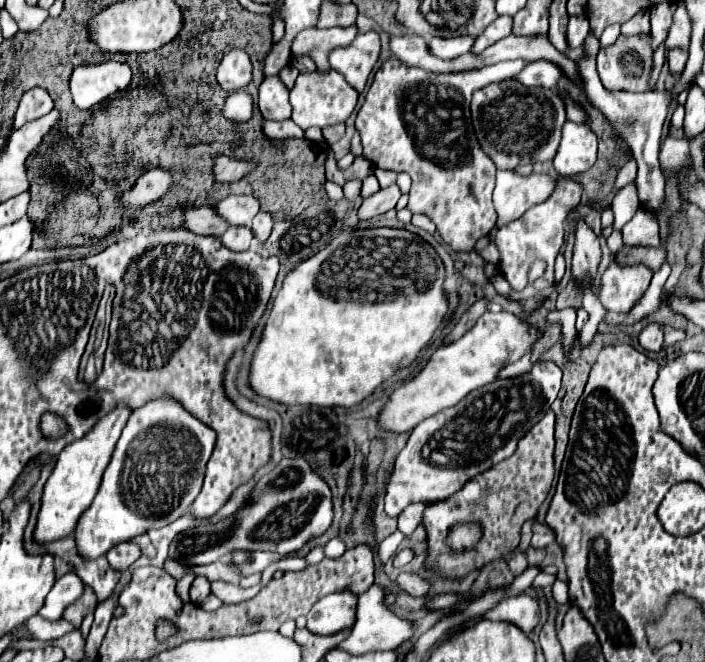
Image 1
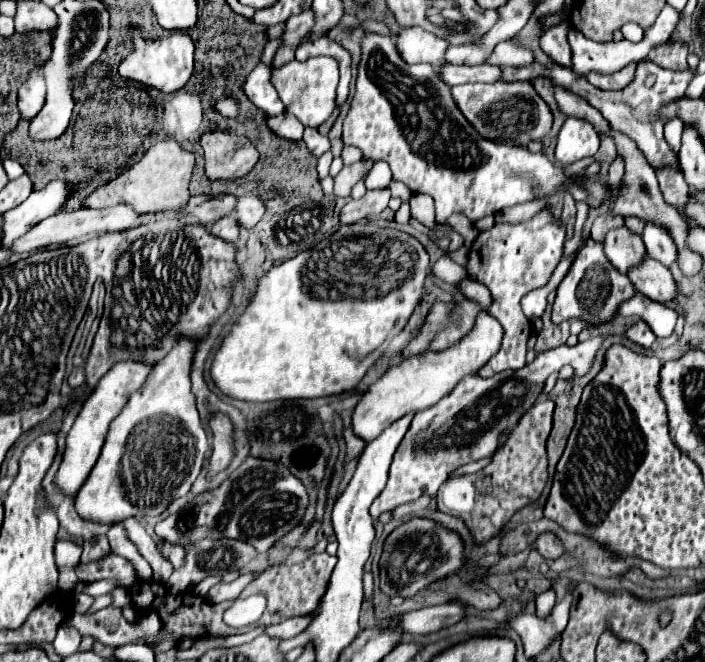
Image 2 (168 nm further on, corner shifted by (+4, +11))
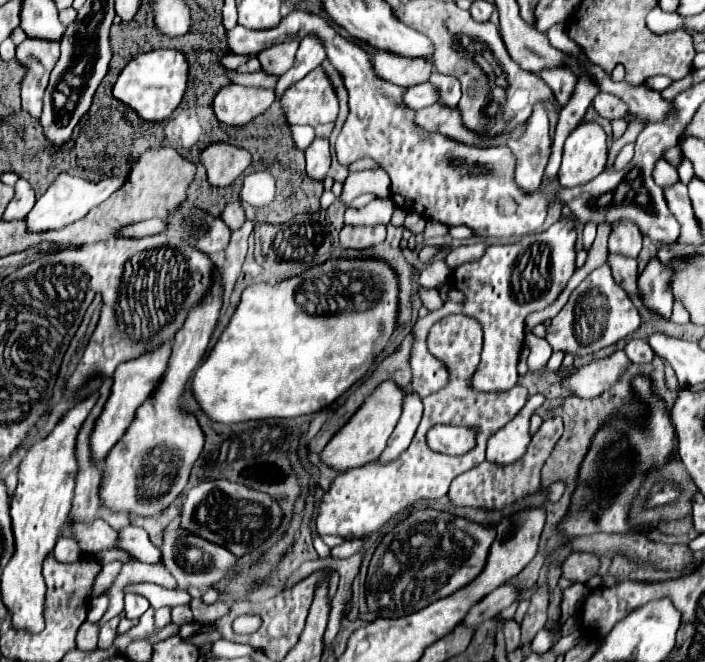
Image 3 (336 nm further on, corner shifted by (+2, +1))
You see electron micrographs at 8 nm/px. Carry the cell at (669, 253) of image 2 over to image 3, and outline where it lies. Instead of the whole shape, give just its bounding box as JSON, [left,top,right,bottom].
[638,256,674,318]

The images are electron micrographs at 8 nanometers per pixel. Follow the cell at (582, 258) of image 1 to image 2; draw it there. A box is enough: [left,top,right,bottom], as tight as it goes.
[552,238,636,326]

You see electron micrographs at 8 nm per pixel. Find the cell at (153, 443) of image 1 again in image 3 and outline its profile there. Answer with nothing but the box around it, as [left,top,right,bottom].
[100,268,222,516]

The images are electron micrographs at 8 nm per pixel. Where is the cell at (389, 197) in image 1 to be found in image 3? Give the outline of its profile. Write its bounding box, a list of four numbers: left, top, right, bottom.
[340,226,386,248]

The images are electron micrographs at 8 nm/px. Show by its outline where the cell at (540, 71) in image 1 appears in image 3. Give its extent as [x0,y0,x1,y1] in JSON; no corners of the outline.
[404,82,438,110]

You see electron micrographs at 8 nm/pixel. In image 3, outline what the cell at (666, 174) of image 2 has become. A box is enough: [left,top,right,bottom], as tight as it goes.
[654,160,680,188]

